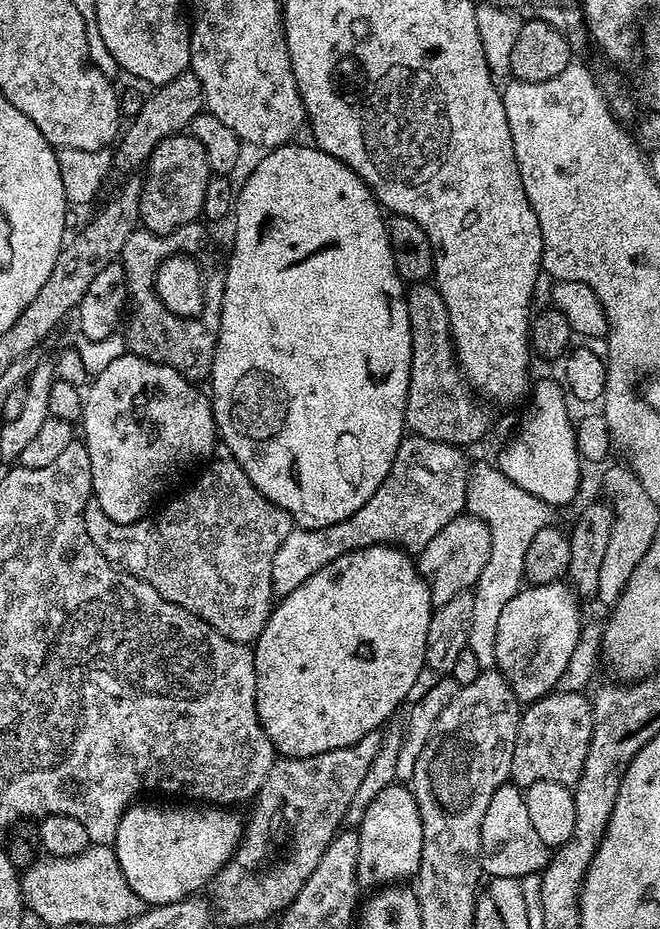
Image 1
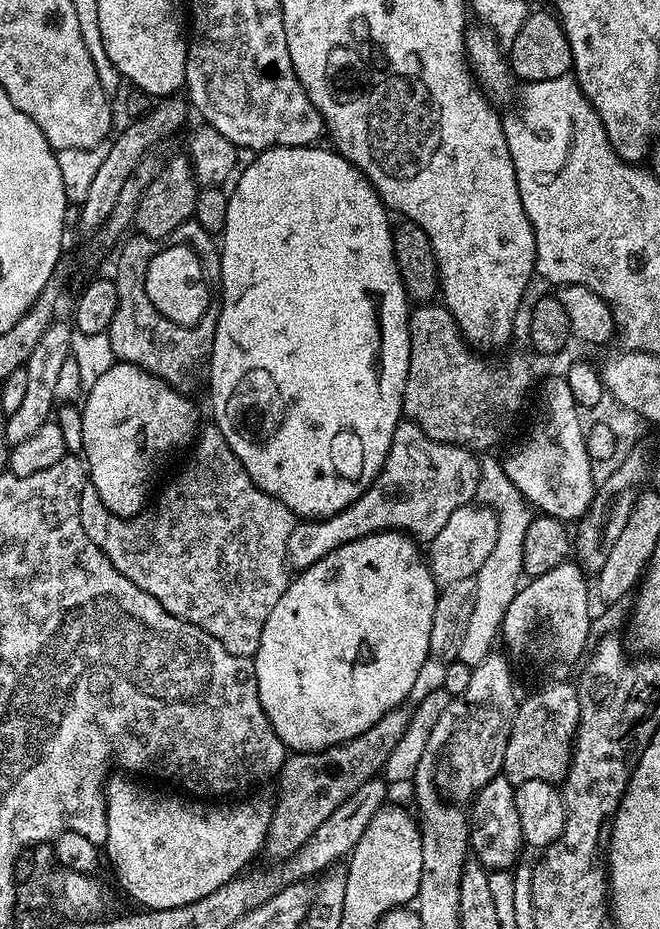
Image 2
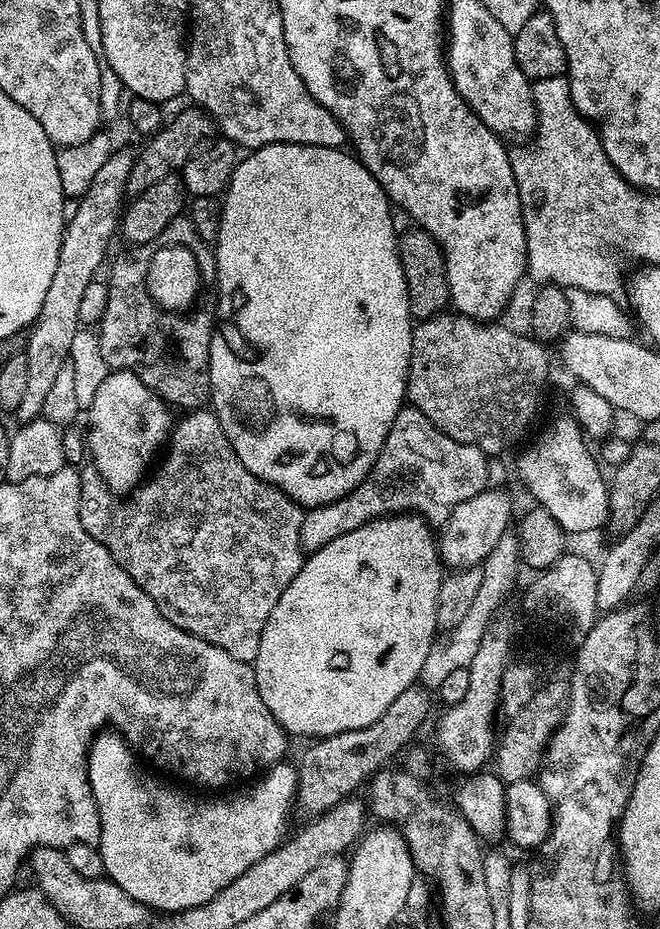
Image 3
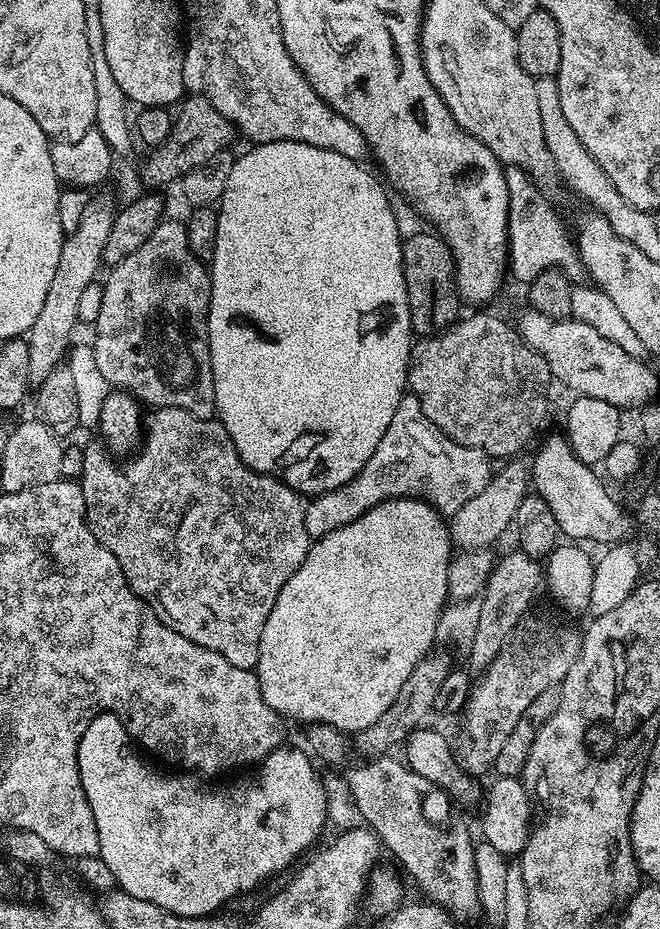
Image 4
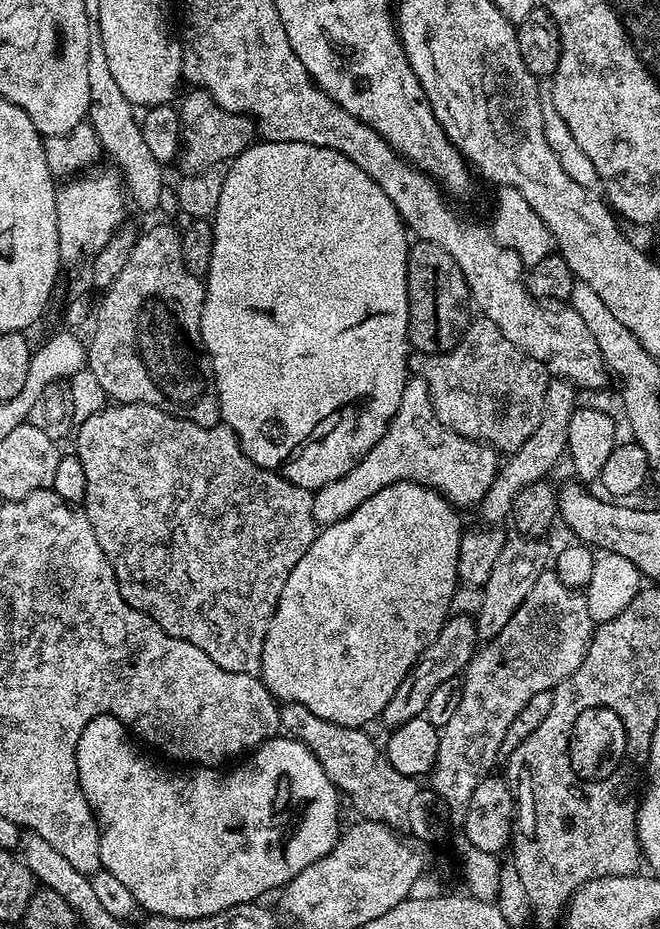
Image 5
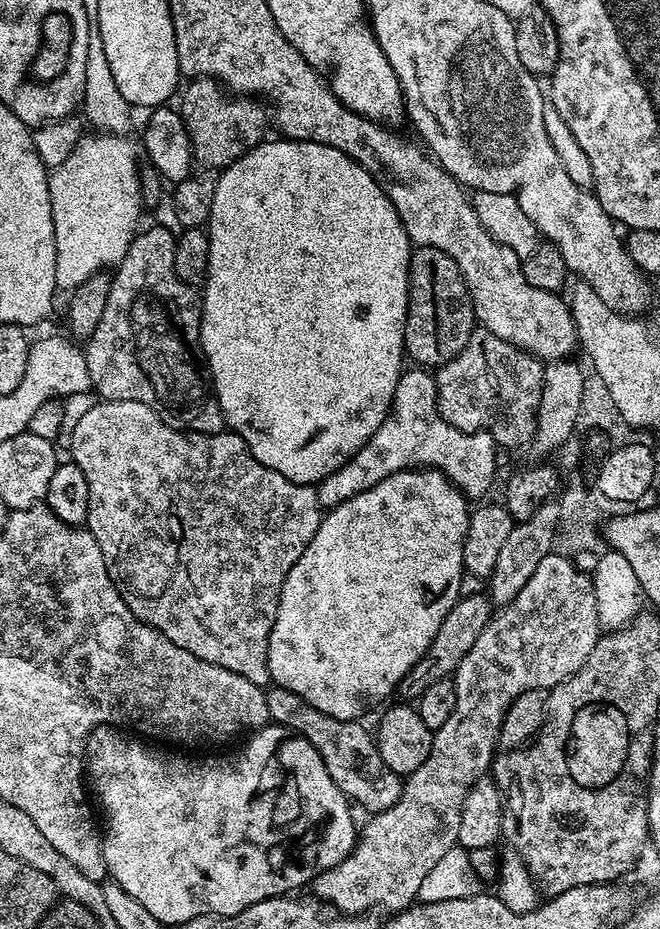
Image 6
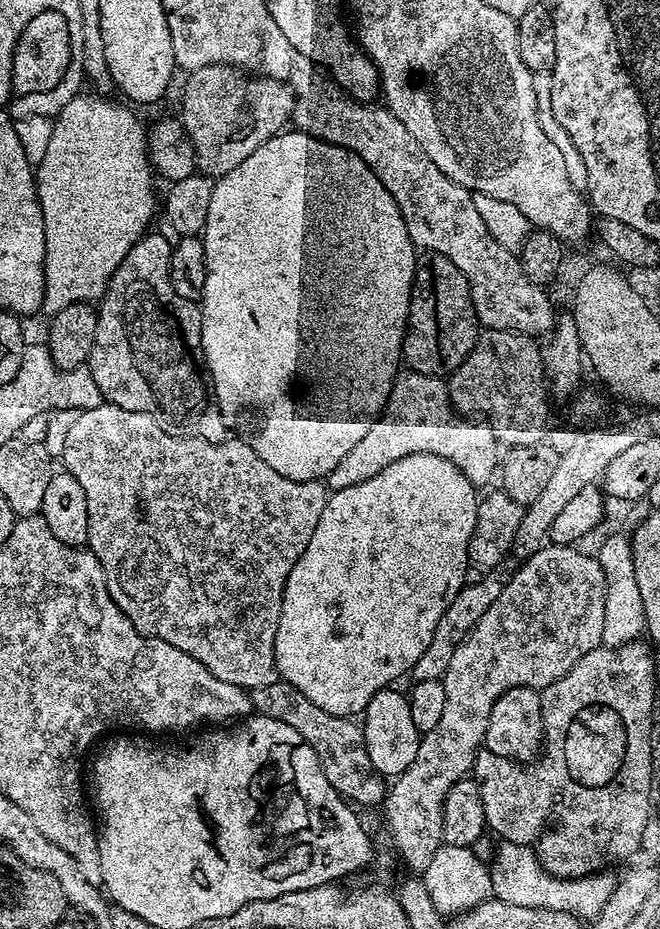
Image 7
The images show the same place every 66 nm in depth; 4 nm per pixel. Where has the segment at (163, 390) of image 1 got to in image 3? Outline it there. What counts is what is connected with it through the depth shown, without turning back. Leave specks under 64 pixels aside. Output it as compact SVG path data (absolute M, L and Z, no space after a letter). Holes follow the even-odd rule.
M112 370L99 386L93 404L86 409L86 416L86 443L91 465L102 474L102 480L112 492L134 492L149 471L148 463L152 459L155 461L168 443L174 423L173 409L154 390L150 390L142 378L132 372Z

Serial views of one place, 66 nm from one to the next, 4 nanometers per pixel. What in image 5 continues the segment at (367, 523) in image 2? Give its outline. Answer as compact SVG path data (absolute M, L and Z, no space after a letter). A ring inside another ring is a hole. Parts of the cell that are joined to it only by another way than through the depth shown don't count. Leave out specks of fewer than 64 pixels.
M409 378L402 390L402 402L398 402L396 417L390 422L386 434L378 438L376 445L358 461L349 472L334 482L315 489L314 522L317 526L342 522L366 498L374 498L378 490L409 480L435 488L457 509L465 510L479 505L486 490L494 482L498 471L496 449L479 440L468 440L441 424L430 402L430 390L423 378Z

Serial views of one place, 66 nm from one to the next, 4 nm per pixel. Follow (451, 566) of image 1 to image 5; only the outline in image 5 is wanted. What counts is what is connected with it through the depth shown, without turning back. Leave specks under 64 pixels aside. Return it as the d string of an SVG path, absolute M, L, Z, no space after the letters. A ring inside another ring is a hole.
M557 378L549 379L538 430L534 430L534 434L530 438L526 438L526 442L522 442L522 446L517 452L511 453L505 459L508 460L505 464L503 461L499 465L490 490L486 490L486 494L479 502L478 511L480 511L480 516L484 519L481 521L485 525L492 526L497 522L507 521L512 515L514 498L518 498L520 491L534 482L545 479L549 475L547 472L554 471L556 463L562 458L565 459L568 451L567 434L570 429L570 420L578 407L576 394L578 394L578 388L570 381Z

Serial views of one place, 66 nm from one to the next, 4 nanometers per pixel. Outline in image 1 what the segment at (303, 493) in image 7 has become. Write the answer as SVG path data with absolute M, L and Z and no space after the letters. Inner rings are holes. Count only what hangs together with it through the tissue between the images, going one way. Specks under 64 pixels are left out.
M227 454L221 456L221 460L213 459L207 465L209 468L197 478L193 488L186 489L181 496L173 495L160 513L133 524L119 524L114 518L106 518L106 510L98 506L96 499L89 500L84 511L86 534L90 534L90 542L115 568L154 586L162 598L190 610L190 614L214 626L227 640L251 645L262 634L274 607L274 554L278 554L278 546L286 542L286 534L292 532L294 525L278 505L257 490L236 460Z

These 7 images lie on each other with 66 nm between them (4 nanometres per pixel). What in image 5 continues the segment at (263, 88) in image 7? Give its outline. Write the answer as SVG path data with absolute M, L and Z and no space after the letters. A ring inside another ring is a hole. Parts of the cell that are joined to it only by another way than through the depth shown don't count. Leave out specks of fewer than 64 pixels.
M193 87L178 104L182 132L182 161L188 170L215 168L236 159L257 139L255 124L249 116L239 116L222 110L203 88Z

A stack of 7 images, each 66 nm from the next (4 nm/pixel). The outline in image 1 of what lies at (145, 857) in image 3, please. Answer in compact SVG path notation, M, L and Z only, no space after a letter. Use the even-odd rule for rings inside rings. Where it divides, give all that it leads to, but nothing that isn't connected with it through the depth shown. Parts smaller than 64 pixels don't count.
M141 802L133 803L129 808L127 808L122 814L120 819L120 825L116 831L116 838L114 841L114 851L118 862L120 863L120 869L122 874L126 878L126 882L134 890L134 894L140 896L141 901L145 905L155 906L161 904L174 903L176 900L183 900L185 897L191 897L193 894L199 893L199 888L209 883L212 877L216 875L219 868L225 864L232 853L236 850L236 845L240 843L240 837L242 835L242 820L235 816L235 811L225 810L220 806L201 806L196 802L180 802L177 808L163 808L160 804L140 804Z

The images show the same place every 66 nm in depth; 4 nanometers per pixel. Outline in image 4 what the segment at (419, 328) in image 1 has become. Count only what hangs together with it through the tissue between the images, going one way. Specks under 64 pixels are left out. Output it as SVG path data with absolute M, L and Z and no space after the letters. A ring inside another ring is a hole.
M480 312L477 316L465 315L463 318L451 324L445 332L438 333L437 336L426 336L417 339L412 345L412 359L408 362L408 388L411 395L418 398L418 402L422 402L422 410L426 414L426 418L430 418L430 422L434 422L434 426L438 426L438 430L442 430L454 442L458 442L462 446L470 446L482 450L490 458L496 456L504 456L503 458L512 458L520 452L532 439L536 436L536 431L544 424L544 419L548 416L548 387L554 384L550 366L546 364L546 360L542 358L542 354L538 354L536 350L528 347L519 331L515 327L512 328L504 320L499 320L496 316L487 316L486 313Z

